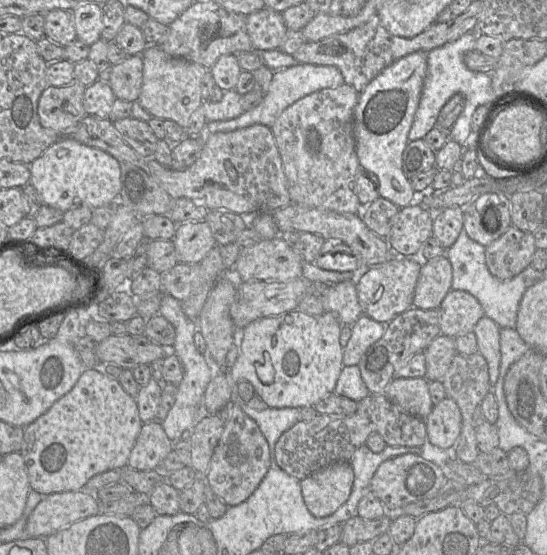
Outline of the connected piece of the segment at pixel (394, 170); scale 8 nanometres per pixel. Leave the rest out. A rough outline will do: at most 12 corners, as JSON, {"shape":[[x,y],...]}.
{"shape":[[427,53],[385,68],[360,93],[359,164],[400,209],[419,196],[402,154]]}

